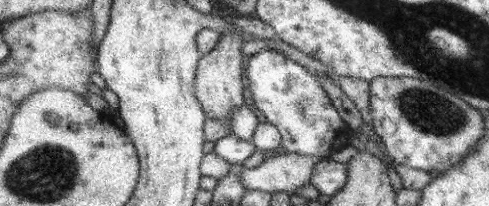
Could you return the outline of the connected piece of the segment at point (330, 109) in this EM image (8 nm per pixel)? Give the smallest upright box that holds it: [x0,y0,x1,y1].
[247,50,352,159]

